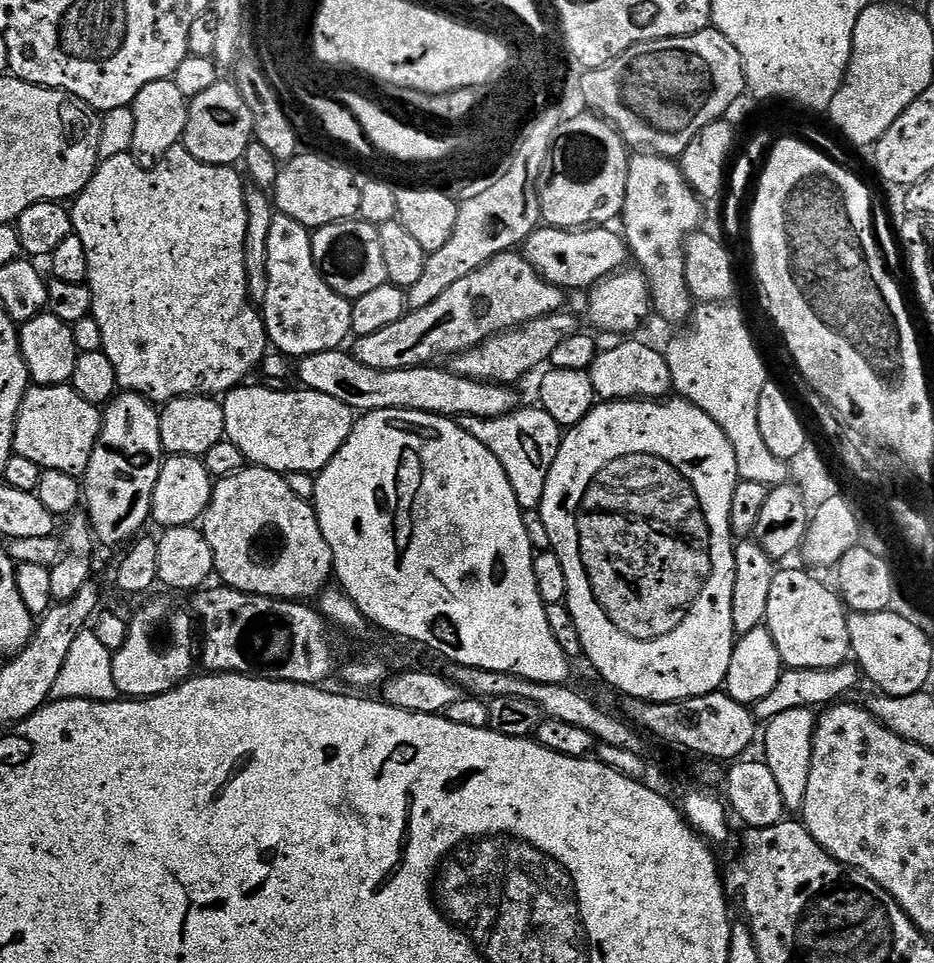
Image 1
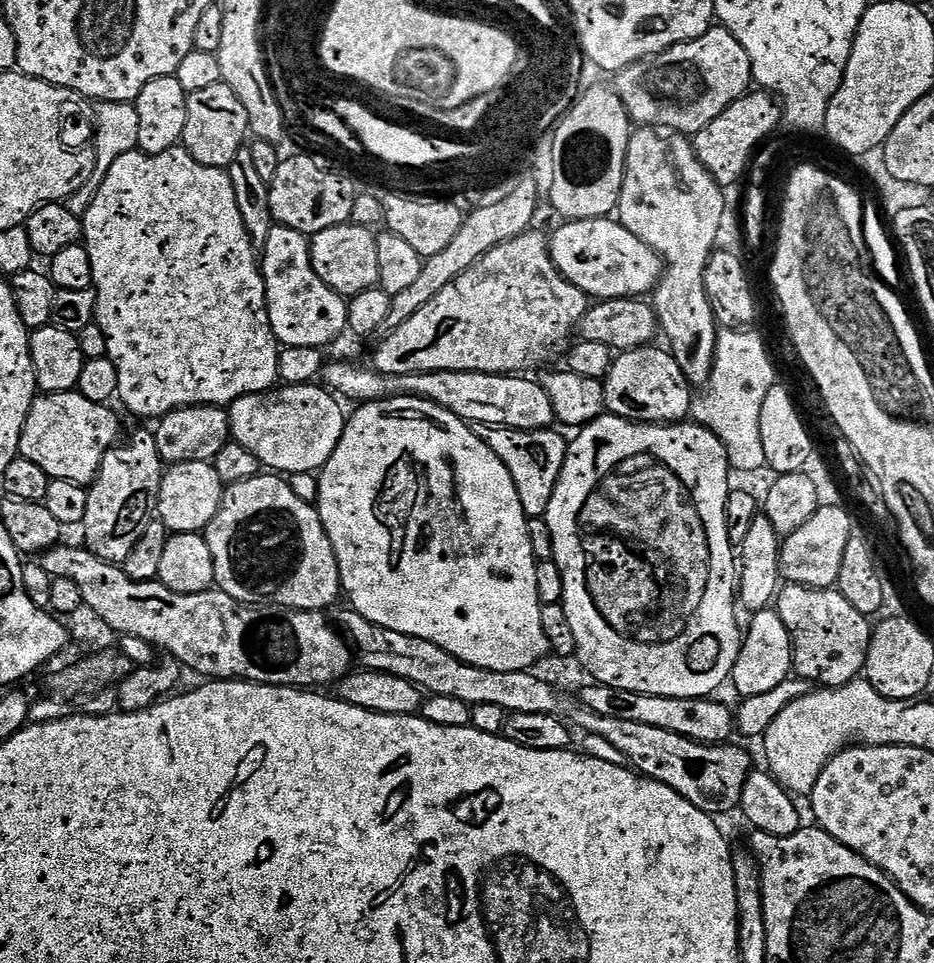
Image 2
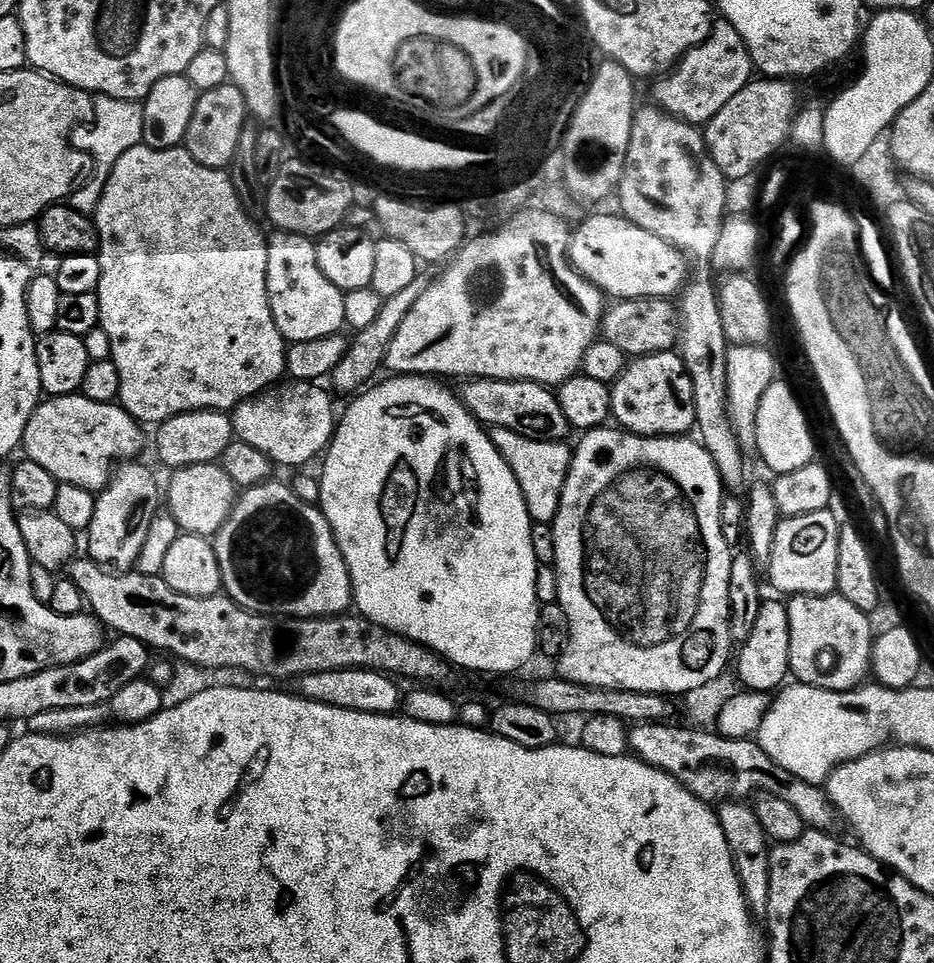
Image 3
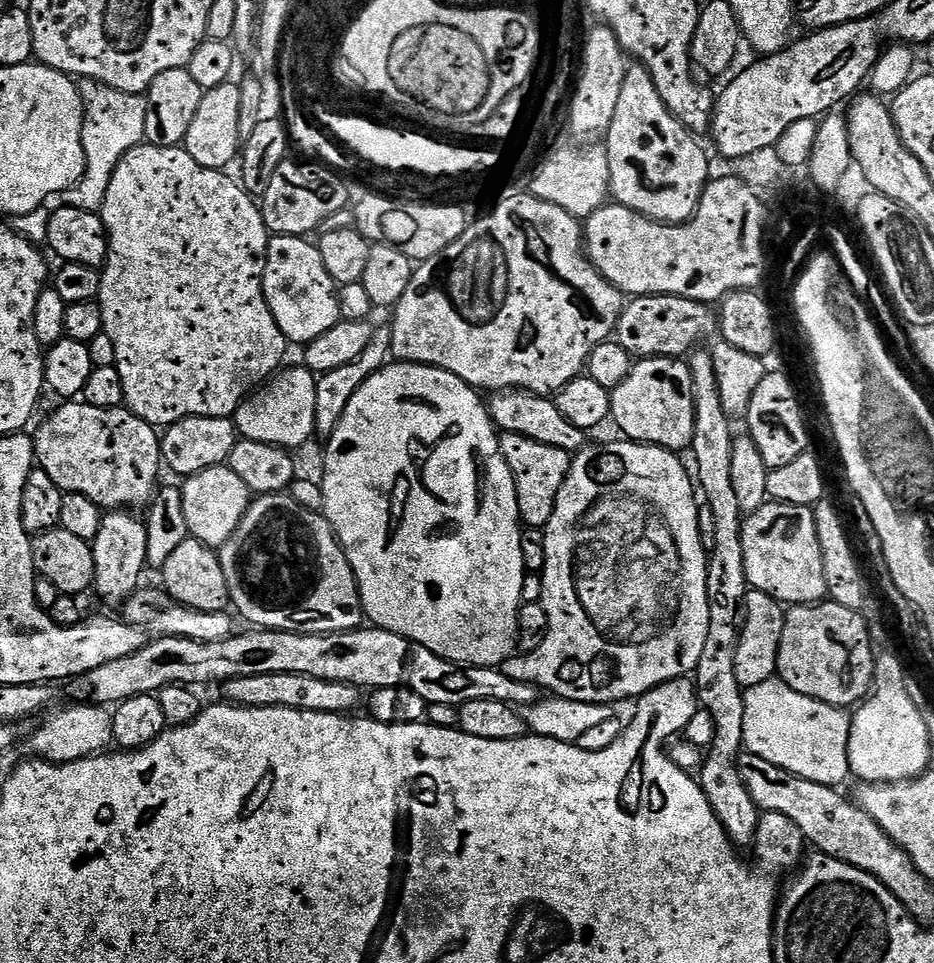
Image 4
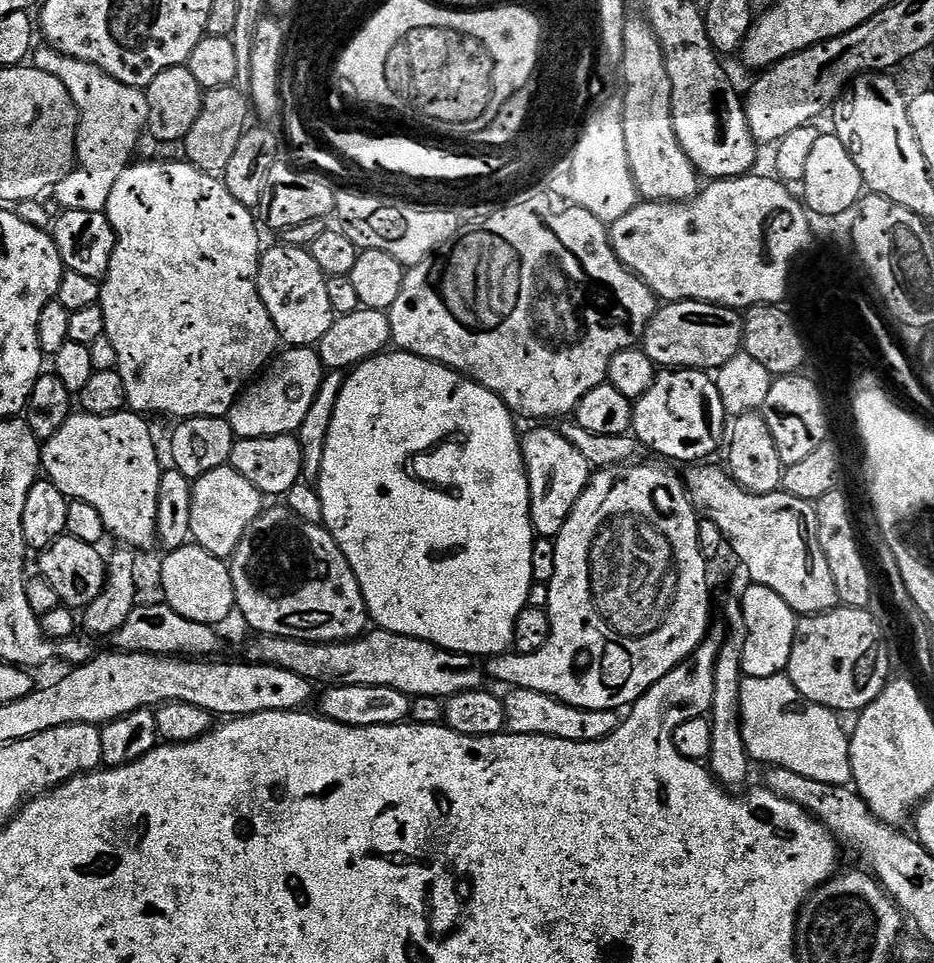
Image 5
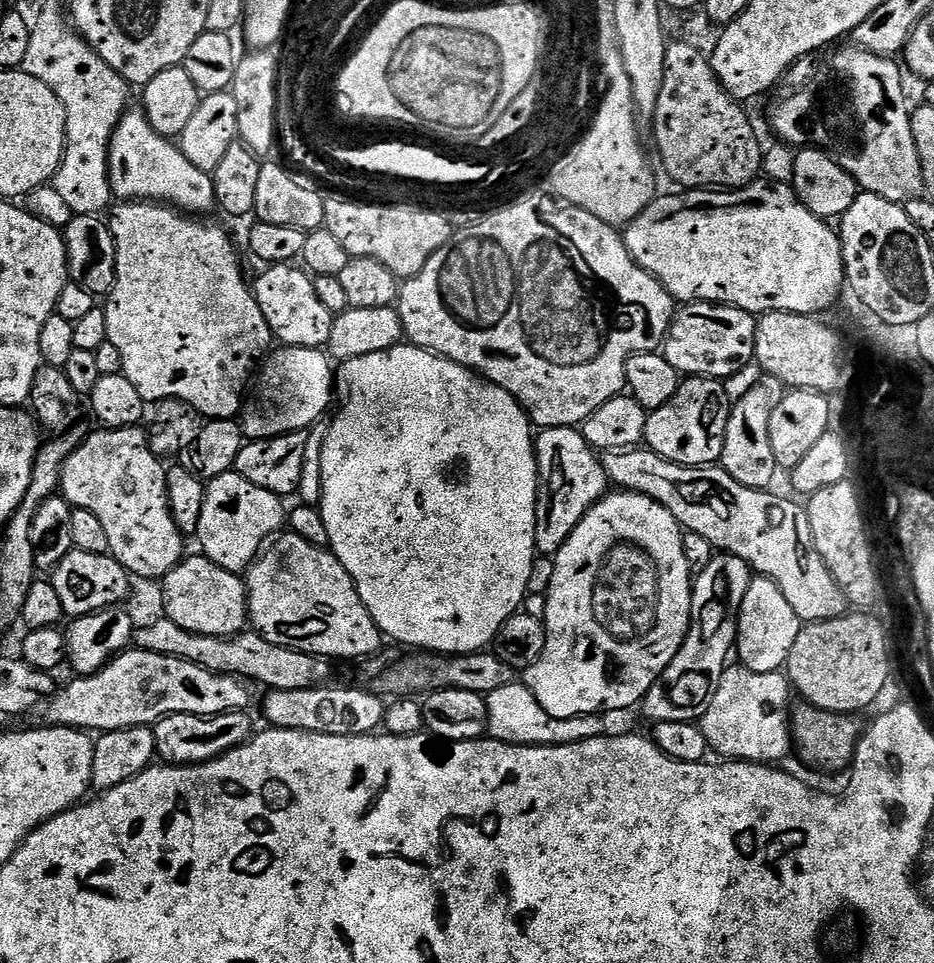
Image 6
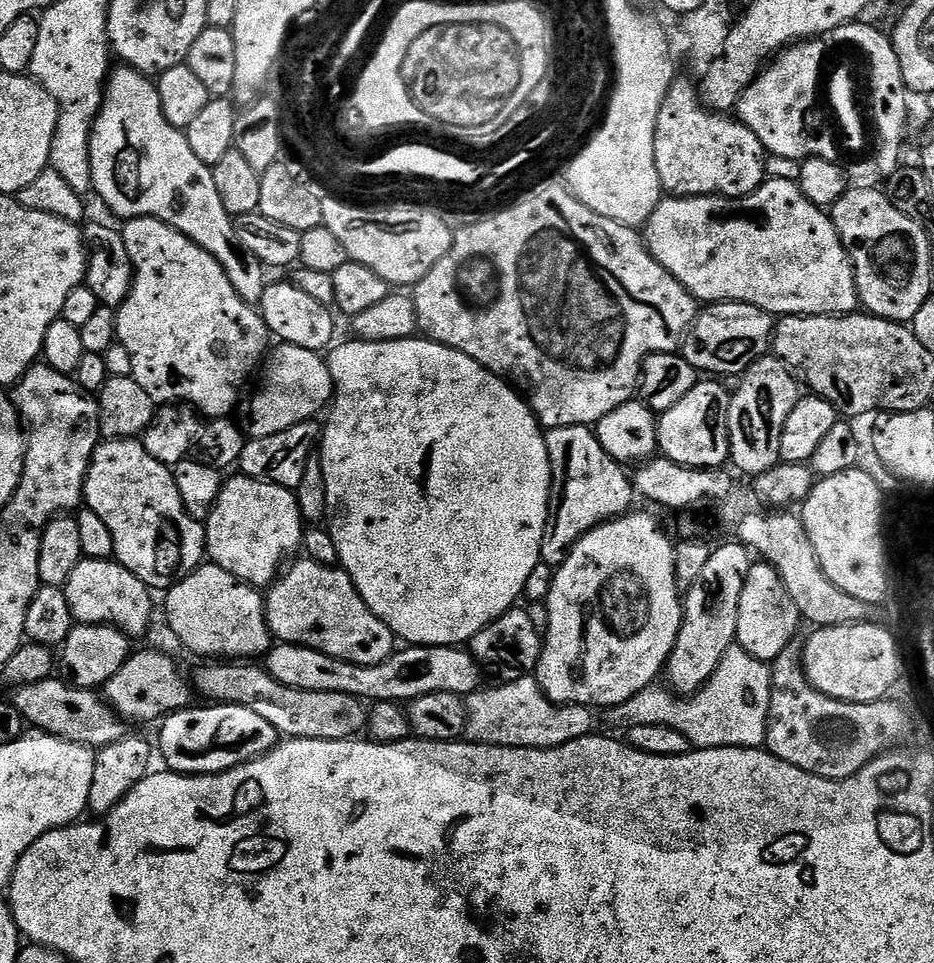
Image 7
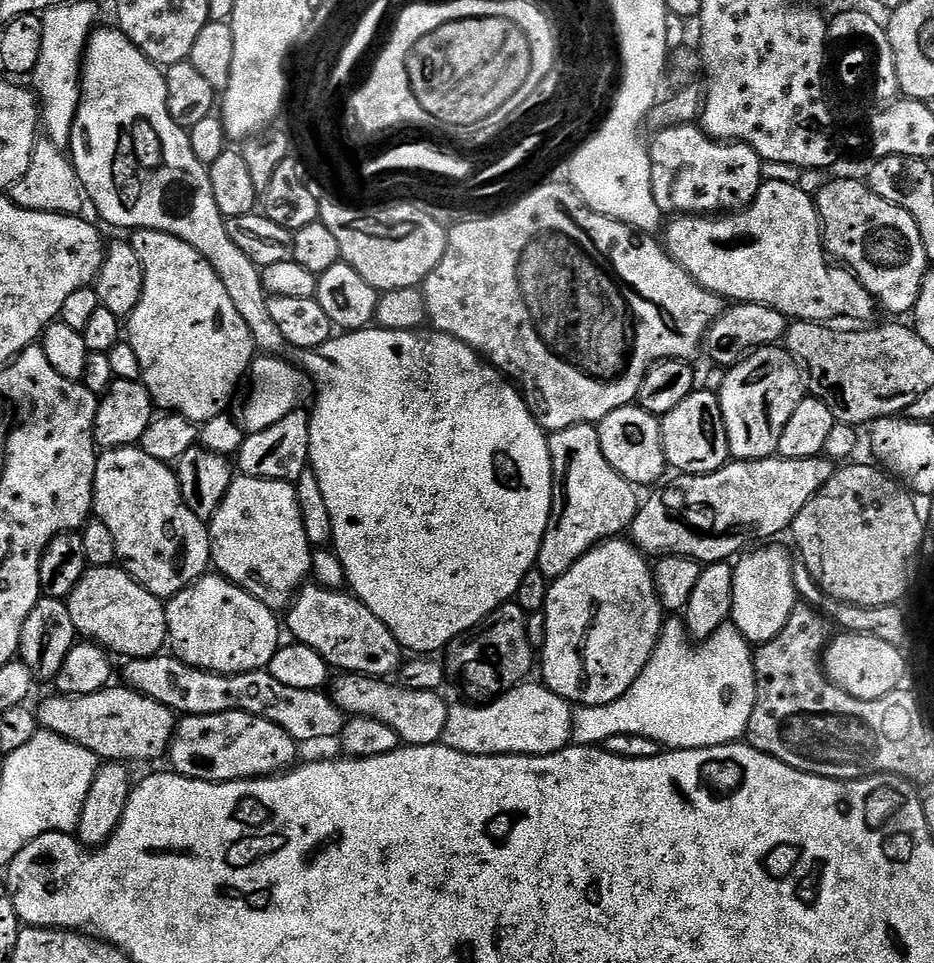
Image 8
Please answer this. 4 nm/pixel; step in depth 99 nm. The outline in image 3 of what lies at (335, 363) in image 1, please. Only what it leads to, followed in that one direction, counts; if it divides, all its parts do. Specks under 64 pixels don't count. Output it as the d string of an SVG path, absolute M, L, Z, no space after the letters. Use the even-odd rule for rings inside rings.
M473 379L462 391L462 399L468 411L489 429L505 428L514 430L514 434L525 436L531 440L558 440L567 441L570 433L568 420L562 414L562 406L559 399L554 395L551 387L543 384L535 384L529 380L478 380Z

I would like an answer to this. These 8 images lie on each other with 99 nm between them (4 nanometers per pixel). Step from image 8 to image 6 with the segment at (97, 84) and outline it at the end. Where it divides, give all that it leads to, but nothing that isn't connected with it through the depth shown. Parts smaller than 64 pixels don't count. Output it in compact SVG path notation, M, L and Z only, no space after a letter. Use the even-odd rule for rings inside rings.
M140 110L125 112L114 130L108 147L108 181L113 197L124 202L167 202L188 214L204 214L200 212L216 208L211 175L198 170L169 137L158 134Z

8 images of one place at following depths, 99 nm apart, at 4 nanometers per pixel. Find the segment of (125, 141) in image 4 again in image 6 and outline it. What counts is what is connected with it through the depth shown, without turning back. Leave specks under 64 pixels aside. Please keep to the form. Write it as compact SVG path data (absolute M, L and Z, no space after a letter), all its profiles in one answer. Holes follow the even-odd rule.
M48 4L37 14L36 20L34 16L22 71L38 78L38 82L46 82L66 110L64 157L50 181L51 187L58 190L73 214L100 216L109 211L114 200L108 181L108 147L114 130L129 111L130 85L102 62L99 54L72 27L65 9L61 5L60 8Z

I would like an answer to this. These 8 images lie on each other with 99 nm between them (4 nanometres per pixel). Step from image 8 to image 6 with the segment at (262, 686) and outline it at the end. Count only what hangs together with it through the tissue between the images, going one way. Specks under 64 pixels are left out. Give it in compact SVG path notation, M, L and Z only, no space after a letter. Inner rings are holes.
M321 686L306 690L272 690L264 700L264 716L274 728L317 732L331 736L371 736L384 723L386 700L364 688Z

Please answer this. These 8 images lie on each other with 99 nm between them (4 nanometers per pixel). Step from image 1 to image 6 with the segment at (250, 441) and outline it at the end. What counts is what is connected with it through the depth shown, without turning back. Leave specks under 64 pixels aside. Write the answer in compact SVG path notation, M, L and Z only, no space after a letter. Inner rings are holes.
M280 346L263 361L254 387L243 401L238 423L245 441L269 440L282 434L303 432L311 429L311 424L327 410L331 400L333 403L334 364L327 351Z

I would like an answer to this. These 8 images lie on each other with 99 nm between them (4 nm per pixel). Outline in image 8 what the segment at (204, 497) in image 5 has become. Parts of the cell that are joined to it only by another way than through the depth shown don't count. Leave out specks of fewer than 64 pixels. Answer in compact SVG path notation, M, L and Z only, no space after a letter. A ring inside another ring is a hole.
M237 475L228 487L226 498L222 498L218 510L212 515L208 524L208 537L212 539L212 564L215 571L225 580L249 592L267 608L287 609L298 589L309 579L314 549L302 526L302 510L298 506L295 483Z

